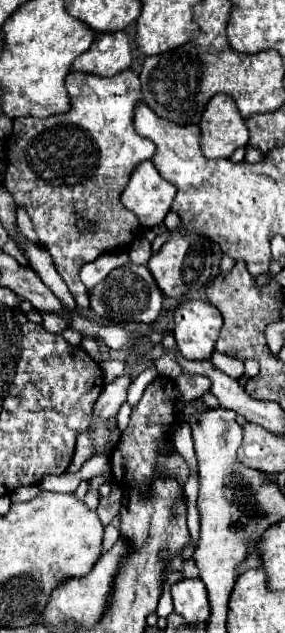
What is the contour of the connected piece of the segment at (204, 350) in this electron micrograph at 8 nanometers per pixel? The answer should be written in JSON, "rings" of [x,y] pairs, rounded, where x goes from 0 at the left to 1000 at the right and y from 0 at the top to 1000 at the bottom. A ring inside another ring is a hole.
{"rings":[[[660,472],[611,485],[611,536],[653,567],[737,567],[779,520],[779,494],[716,476]]]}

